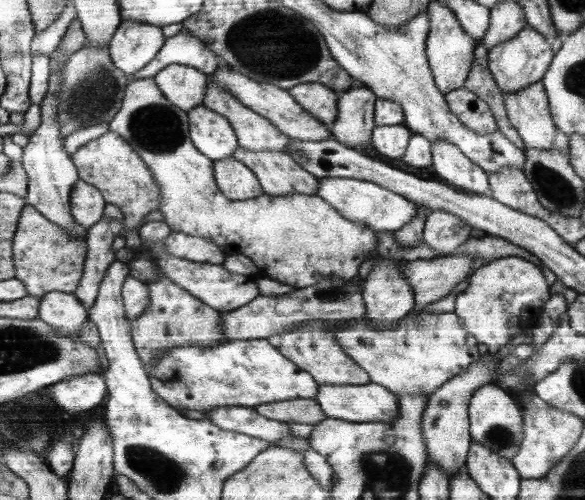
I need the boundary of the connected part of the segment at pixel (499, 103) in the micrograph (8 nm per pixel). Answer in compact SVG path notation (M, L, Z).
M483 44L477 45L477 48L474 49L473 68L471 68L470 74L466 78L464 87L474 92L489 105L498 130L505 134L515 146L518 146L519 150L526 150L526 144L508 119L502 90L497 86L488 67L488 48Z

